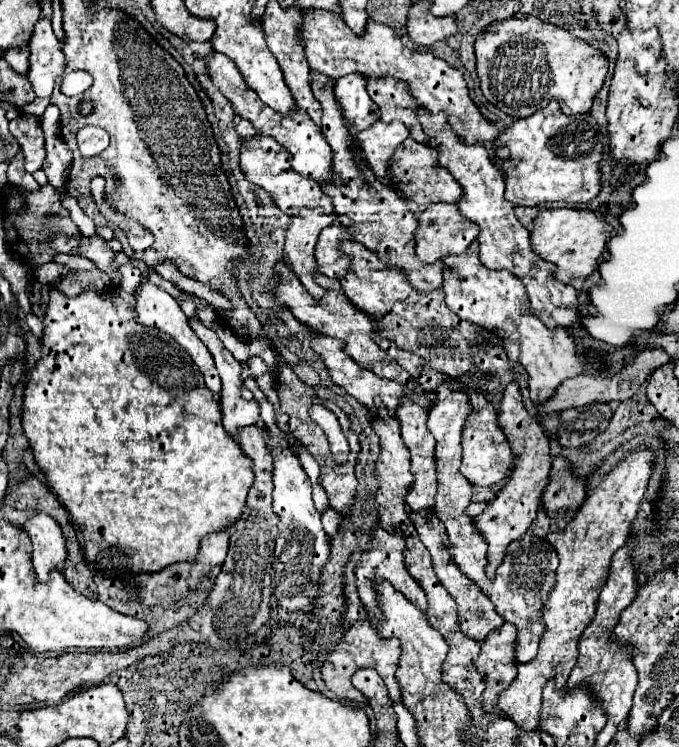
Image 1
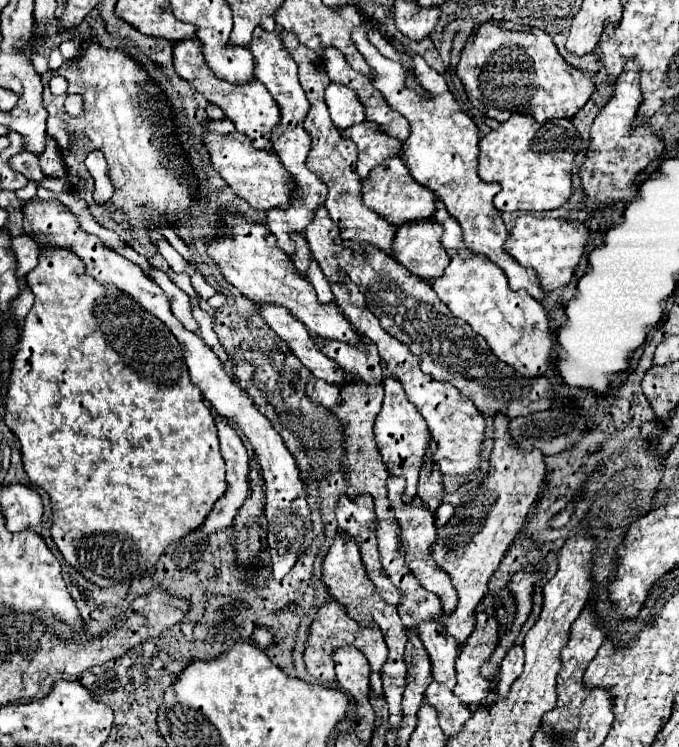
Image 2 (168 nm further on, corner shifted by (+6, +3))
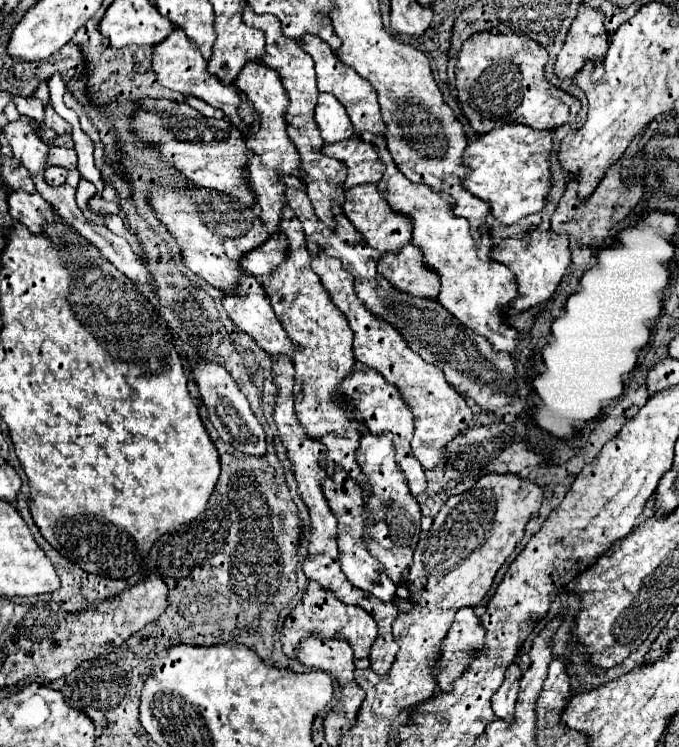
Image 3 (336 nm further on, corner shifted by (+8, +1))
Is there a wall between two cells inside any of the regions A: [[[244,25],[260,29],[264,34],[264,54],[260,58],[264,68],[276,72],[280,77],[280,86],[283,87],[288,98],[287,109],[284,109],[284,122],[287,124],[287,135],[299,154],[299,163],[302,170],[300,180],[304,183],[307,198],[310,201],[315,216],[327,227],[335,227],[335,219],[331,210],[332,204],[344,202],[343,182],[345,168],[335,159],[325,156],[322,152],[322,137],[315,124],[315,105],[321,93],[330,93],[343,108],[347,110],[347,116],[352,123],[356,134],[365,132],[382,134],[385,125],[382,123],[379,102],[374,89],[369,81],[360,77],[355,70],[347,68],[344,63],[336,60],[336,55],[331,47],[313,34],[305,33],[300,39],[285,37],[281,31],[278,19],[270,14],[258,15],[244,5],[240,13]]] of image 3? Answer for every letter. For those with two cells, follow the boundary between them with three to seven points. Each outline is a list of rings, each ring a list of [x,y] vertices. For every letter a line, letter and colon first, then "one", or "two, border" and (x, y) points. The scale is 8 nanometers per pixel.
A: two, border (296, 39), (296, 42), (312, 58), (315, 69), (316, 89), (319, 93)

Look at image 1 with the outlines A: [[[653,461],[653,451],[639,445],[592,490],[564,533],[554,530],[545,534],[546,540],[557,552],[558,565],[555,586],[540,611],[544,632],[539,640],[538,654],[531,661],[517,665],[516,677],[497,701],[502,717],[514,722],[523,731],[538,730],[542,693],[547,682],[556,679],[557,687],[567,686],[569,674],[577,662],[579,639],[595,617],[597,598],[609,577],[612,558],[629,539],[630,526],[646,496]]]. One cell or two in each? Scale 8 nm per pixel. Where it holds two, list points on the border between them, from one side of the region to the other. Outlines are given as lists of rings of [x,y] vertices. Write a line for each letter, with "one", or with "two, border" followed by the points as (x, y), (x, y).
A: one

